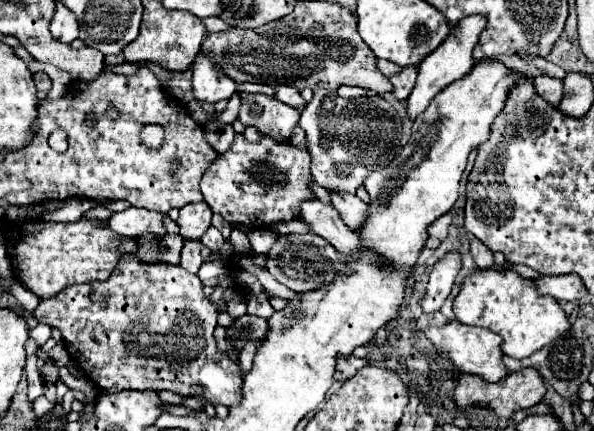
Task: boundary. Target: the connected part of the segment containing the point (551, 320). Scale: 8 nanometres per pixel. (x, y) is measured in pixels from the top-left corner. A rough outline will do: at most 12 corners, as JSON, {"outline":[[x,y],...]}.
{"outline":[[478,270],[454,298],[466,326],[526,358],[570,330],[552,296],[514,272]]}

